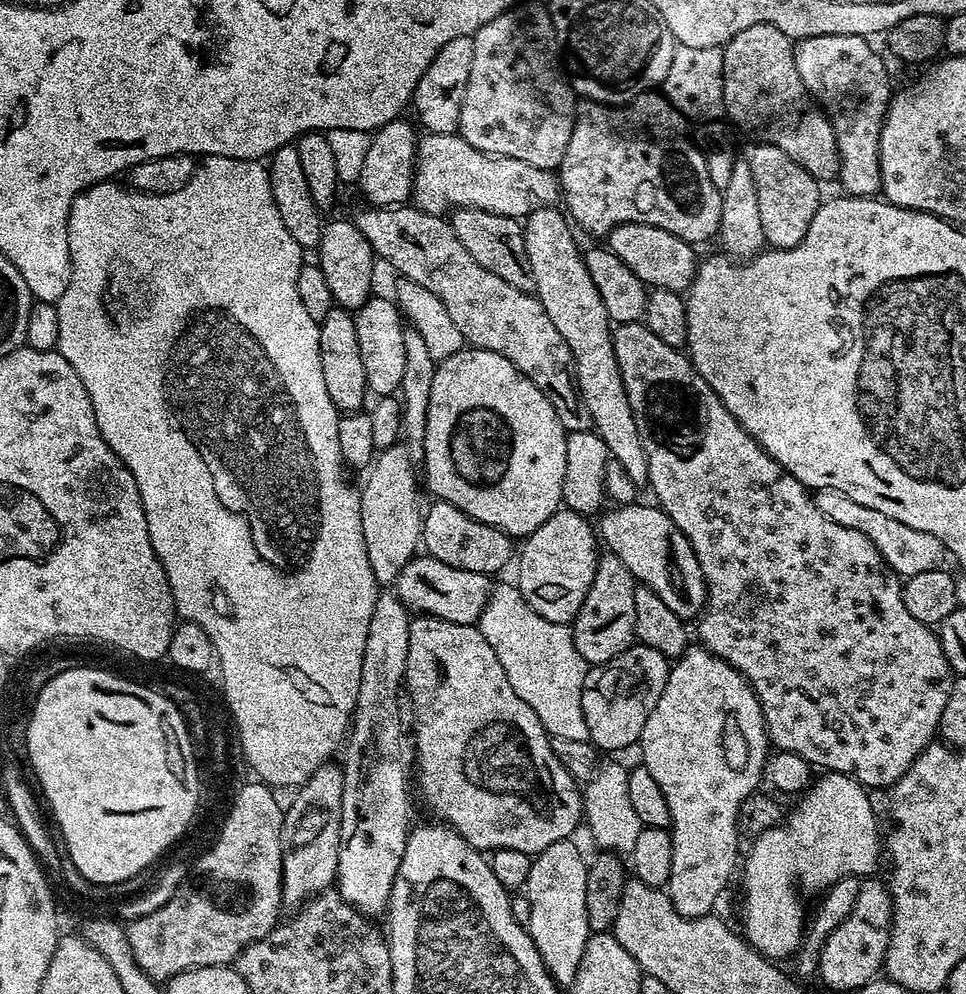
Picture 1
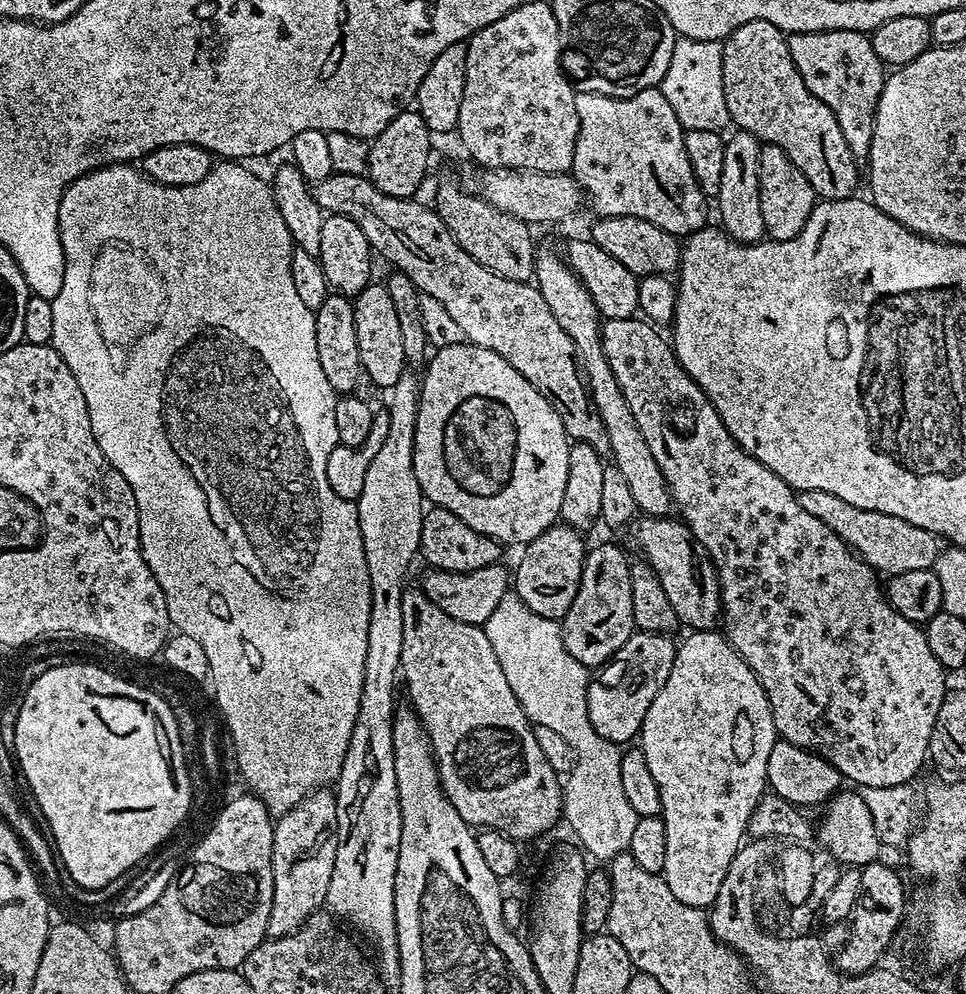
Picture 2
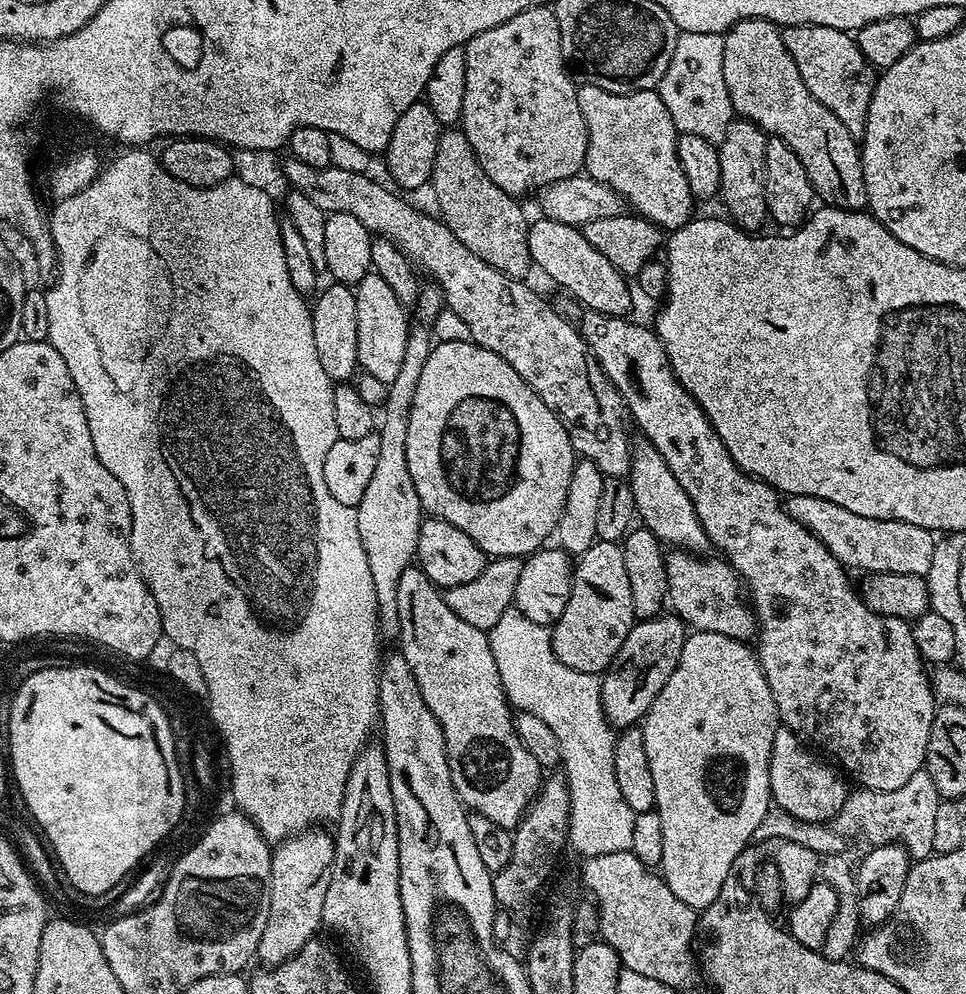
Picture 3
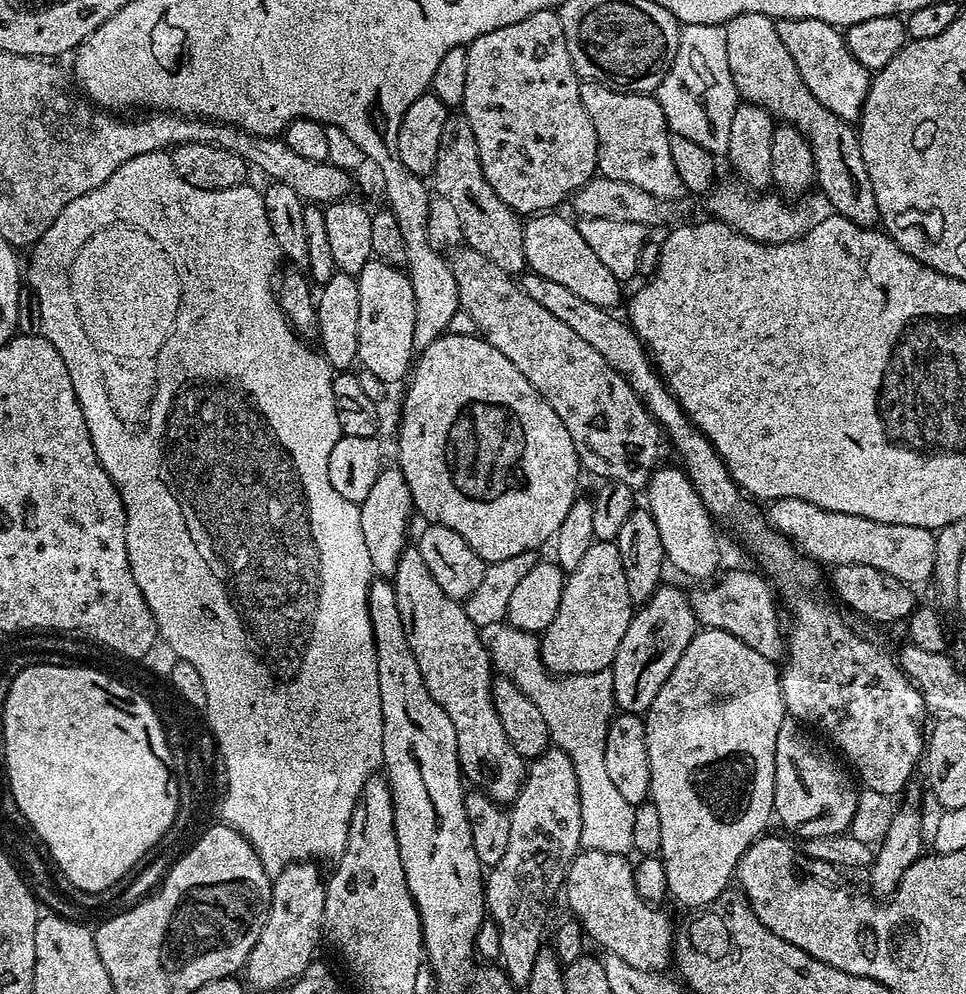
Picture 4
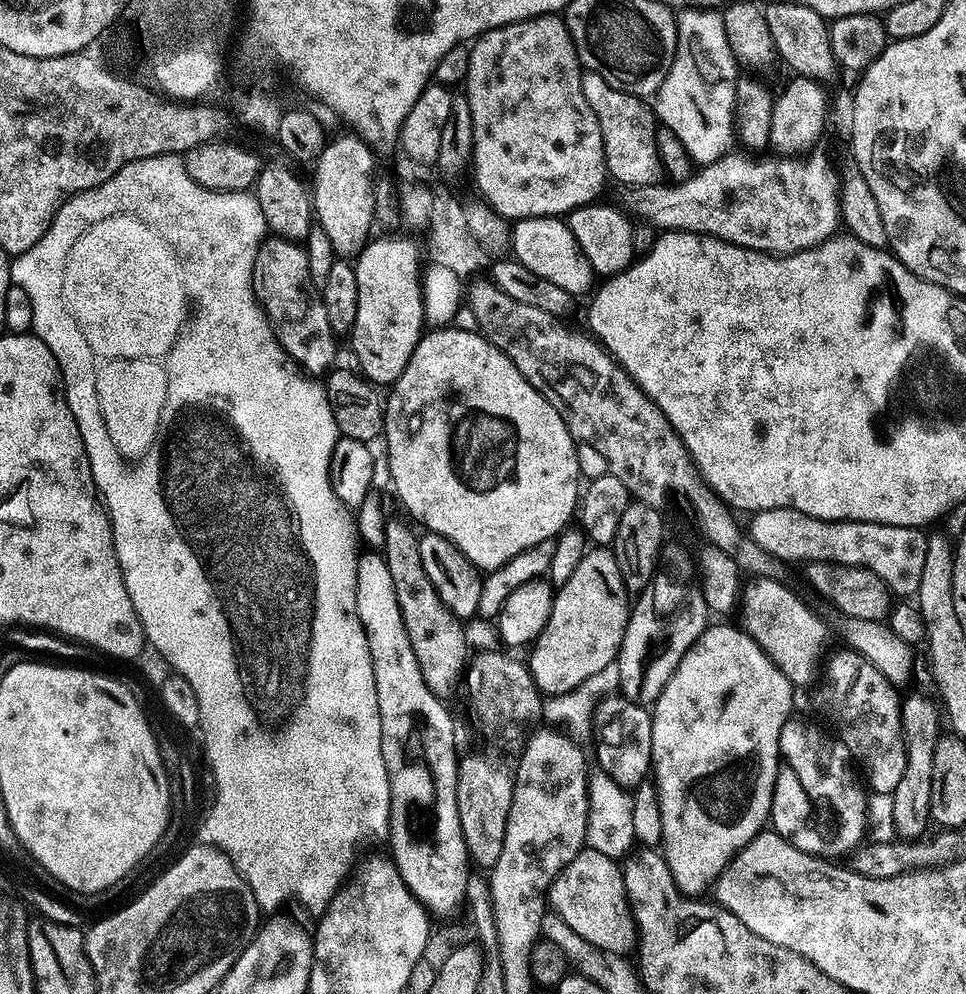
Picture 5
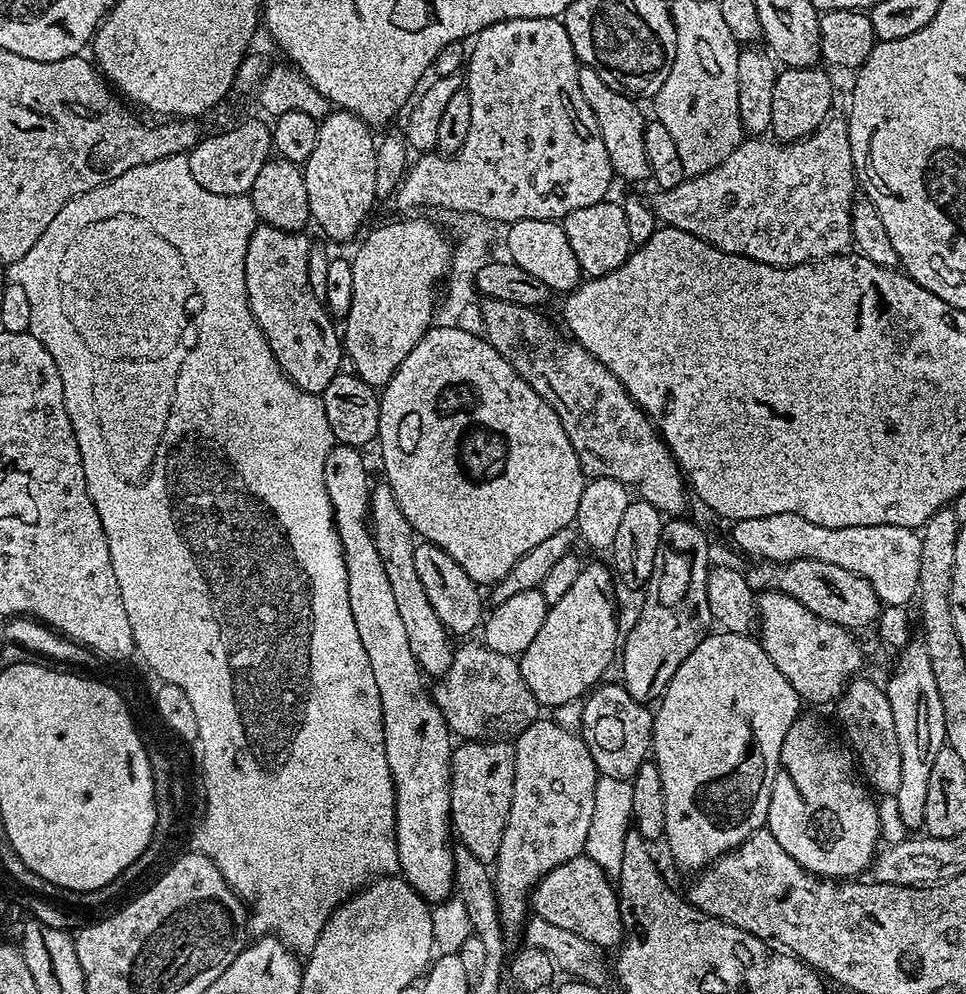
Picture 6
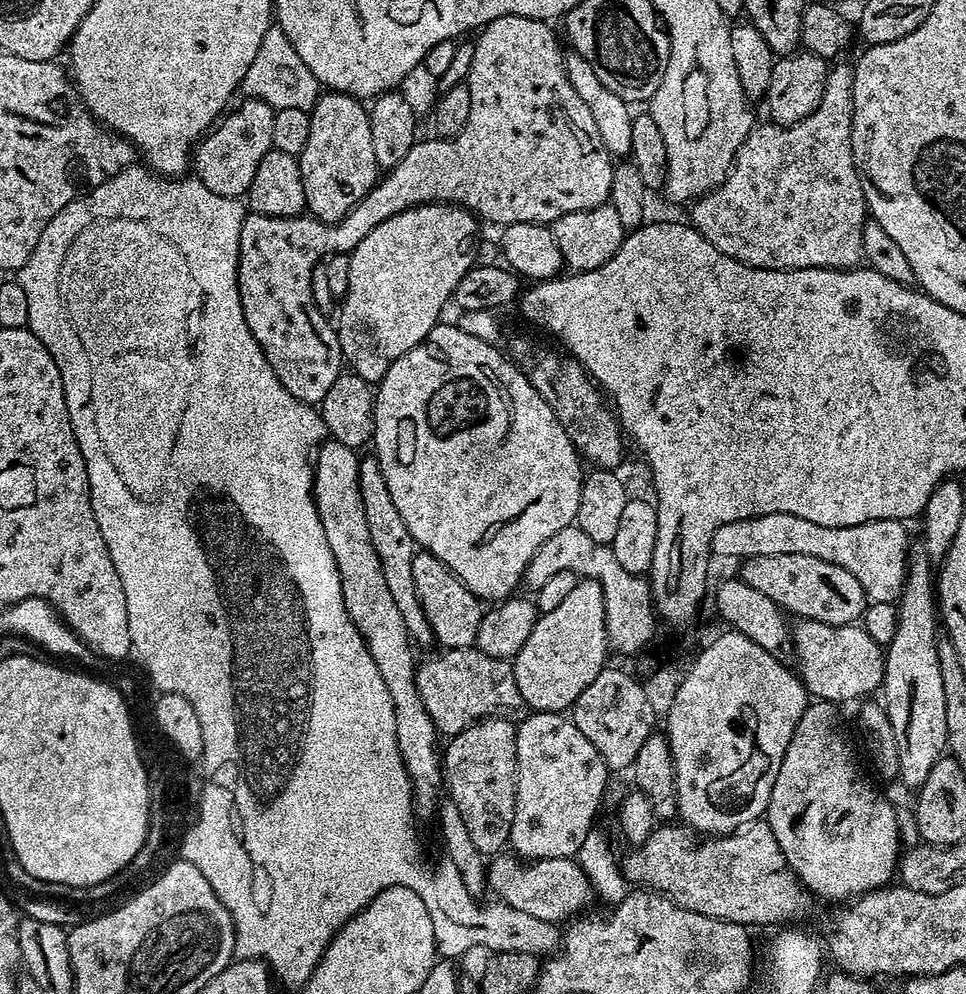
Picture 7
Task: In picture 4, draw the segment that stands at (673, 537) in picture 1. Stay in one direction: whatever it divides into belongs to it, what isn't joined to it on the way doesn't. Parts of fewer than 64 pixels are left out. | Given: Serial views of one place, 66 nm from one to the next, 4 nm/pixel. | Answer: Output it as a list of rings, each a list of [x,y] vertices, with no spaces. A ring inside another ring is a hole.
[[[736,568],[722,576],[707,586],[697,587],[700,589],[696,593],[691,593],[697,625],[726,630],[726,634],[734,634],[738,642],[746,642],[746,646],[758,650],[758,654],[766,659],[779,661],[786,652],[786,632],[783,627],[780,629],[782,612],[771,583],[759,571],[747,572],[744,568]]]

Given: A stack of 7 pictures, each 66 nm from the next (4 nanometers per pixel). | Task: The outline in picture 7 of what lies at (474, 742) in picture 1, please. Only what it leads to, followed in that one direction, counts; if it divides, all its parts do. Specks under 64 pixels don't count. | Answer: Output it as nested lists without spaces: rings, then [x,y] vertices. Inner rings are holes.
[[[368,454],[368,457],[364,456],[359,461],[357,488],[366,516],[366,530],[370,530],[370,542],[374,542],[374,554],[378,554],[378,562],[382,562],[382,575],[386,578],[386,586],[390,589],[394,602],[398,602],[398,611],[402,614],[402,622],[406,622],[408,638],[416,646],[428,643],[431,645],[434,637],[414,590],[412,535],[410,530],[406,530],[406,522],[402,522],[402,514],[398,514],[398,506],[394,506],[394,498],[390,498],[390,490],[386,490],[386,478],[382,478],[382,470],[375,455]]]

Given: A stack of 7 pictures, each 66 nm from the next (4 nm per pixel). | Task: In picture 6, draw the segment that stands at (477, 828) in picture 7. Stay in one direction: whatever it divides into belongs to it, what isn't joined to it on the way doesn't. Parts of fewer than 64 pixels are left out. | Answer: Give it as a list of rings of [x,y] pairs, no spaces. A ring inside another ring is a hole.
[[[481,738],[460,742],[452,753],[452,785],[450,810],[455,839],[470,850],[475,858],[495,861],[506,818],[510,818],[510,802],[514,794],[514,748],[500,738]]]

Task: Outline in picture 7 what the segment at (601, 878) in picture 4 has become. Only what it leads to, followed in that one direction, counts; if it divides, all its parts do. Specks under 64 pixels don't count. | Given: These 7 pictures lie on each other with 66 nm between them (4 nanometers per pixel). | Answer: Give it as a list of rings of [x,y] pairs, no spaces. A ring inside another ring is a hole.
[[[500,854],[487,865],[486,875],[487,887],[499,903],[557,926],[581,915],[587,909],[584,907],[594,900],[592,883],[572,858],[546,858],[524,863],[515,855]]]

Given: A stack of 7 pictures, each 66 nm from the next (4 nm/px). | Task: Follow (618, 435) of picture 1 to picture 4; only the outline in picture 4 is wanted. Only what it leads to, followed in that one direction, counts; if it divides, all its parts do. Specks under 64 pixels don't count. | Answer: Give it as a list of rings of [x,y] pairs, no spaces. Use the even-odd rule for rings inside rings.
[[[657,467],[650,475],[644,488],[644,506],[654,518],[658,534],[661,535],[665,559],[671,567],[673,565],[688,577],[700,580],[696,582],[711,581],[717,575],[716,567],[720,564],[720,544],[716,541],[717,525],[712,515],[702,506],[702,498],[698,498],[697,491],[683,469],[664,467]]]

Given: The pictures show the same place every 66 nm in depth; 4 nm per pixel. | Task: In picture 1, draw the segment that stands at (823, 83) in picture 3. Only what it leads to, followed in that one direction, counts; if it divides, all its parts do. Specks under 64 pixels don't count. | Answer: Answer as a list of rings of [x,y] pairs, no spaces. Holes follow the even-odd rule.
[[[822,34],[795,41],[794,66],[834,126],[840,151],[838,184],[850,196],[875,197],[880,192],[880,135],[894,88],[888,85],[888,68],[863,36]]]

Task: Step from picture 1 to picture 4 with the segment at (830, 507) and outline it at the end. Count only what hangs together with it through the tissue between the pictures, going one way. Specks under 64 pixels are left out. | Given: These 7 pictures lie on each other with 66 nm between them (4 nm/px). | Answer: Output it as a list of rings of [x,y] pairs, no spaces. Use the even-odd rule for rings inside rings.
[[[778,498],[766,508],[766,523],[796,545],[809,560],[824,566],[861,564],[894,574],[902,582],[919,586],[928,584],[934,570],[935,531],[922,526],[902,526],[858,518],[854,514],[831,512],[802,498]],[[828,564],[828,565],[827,565]]]

